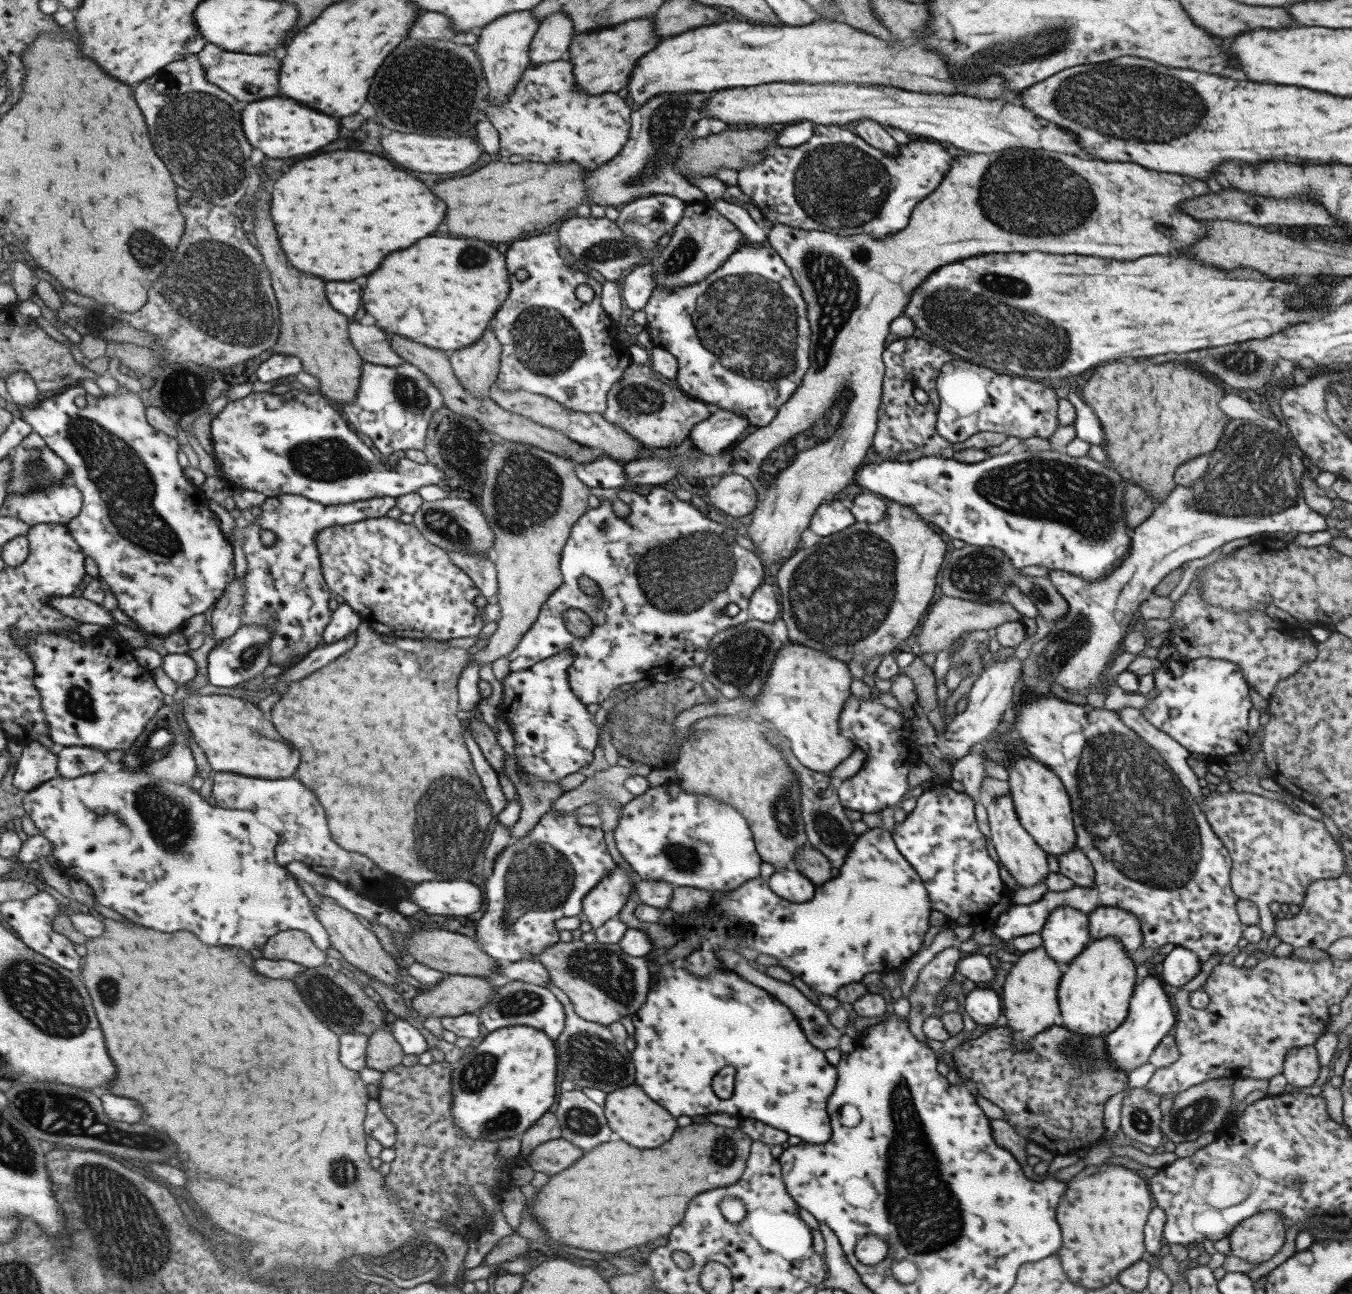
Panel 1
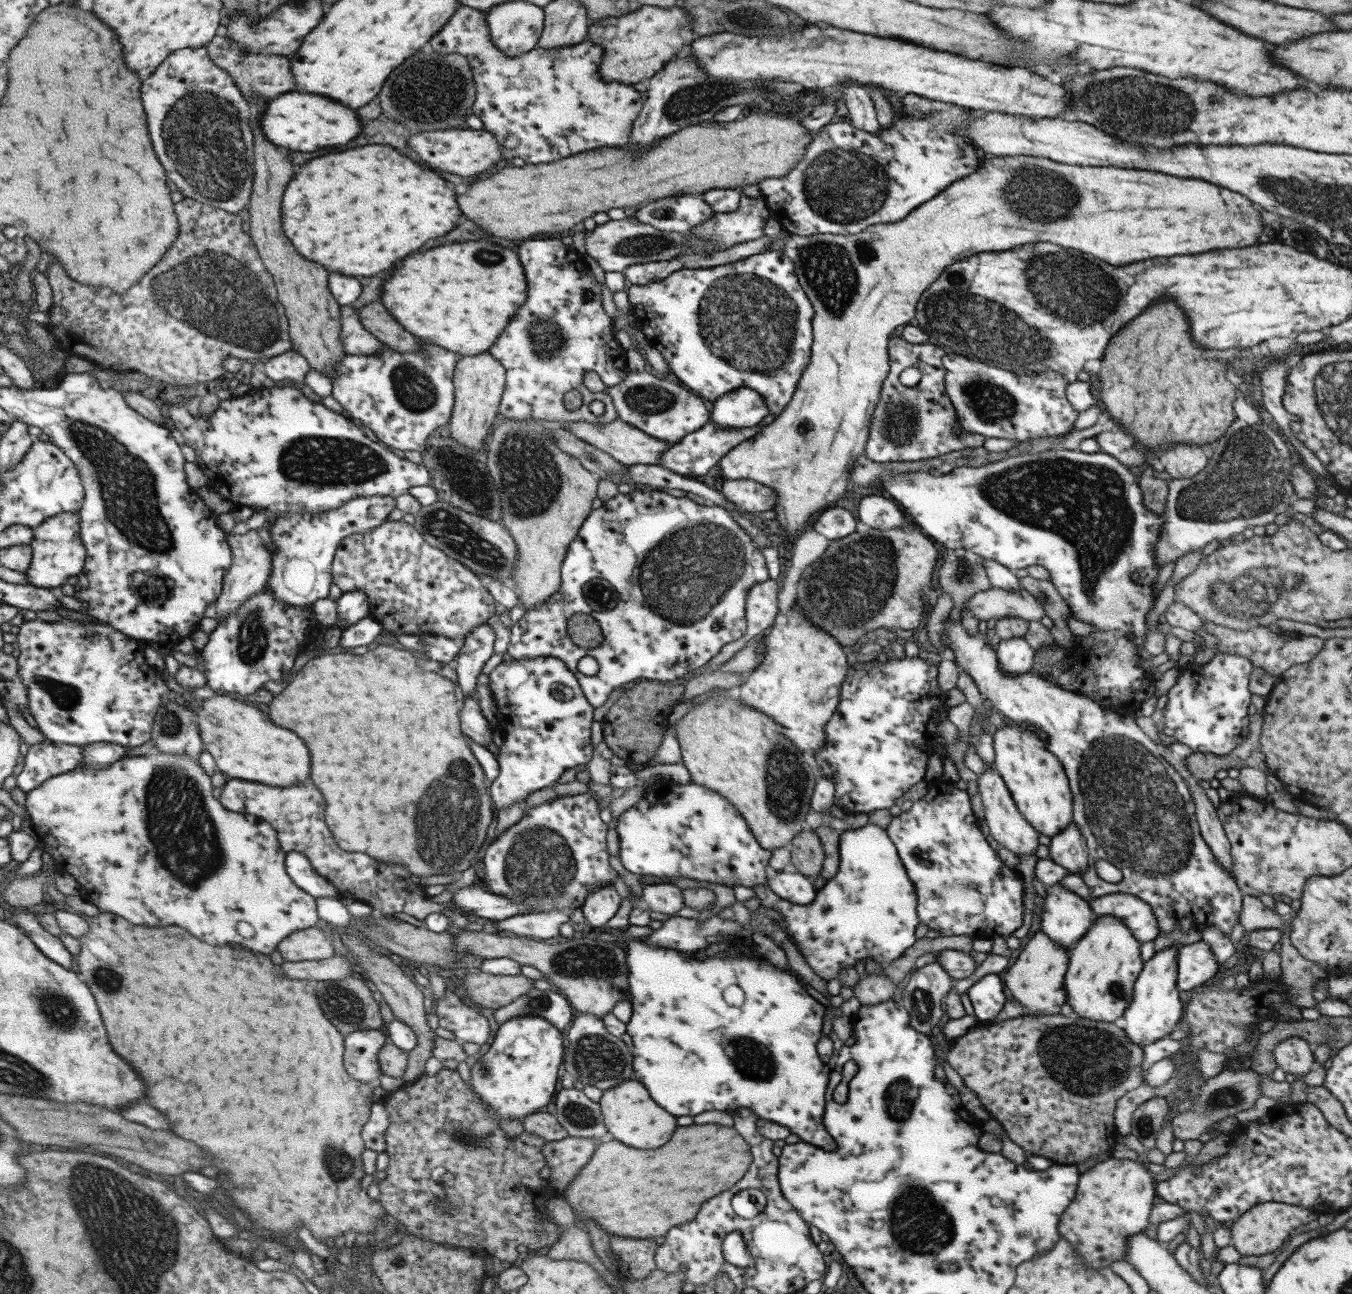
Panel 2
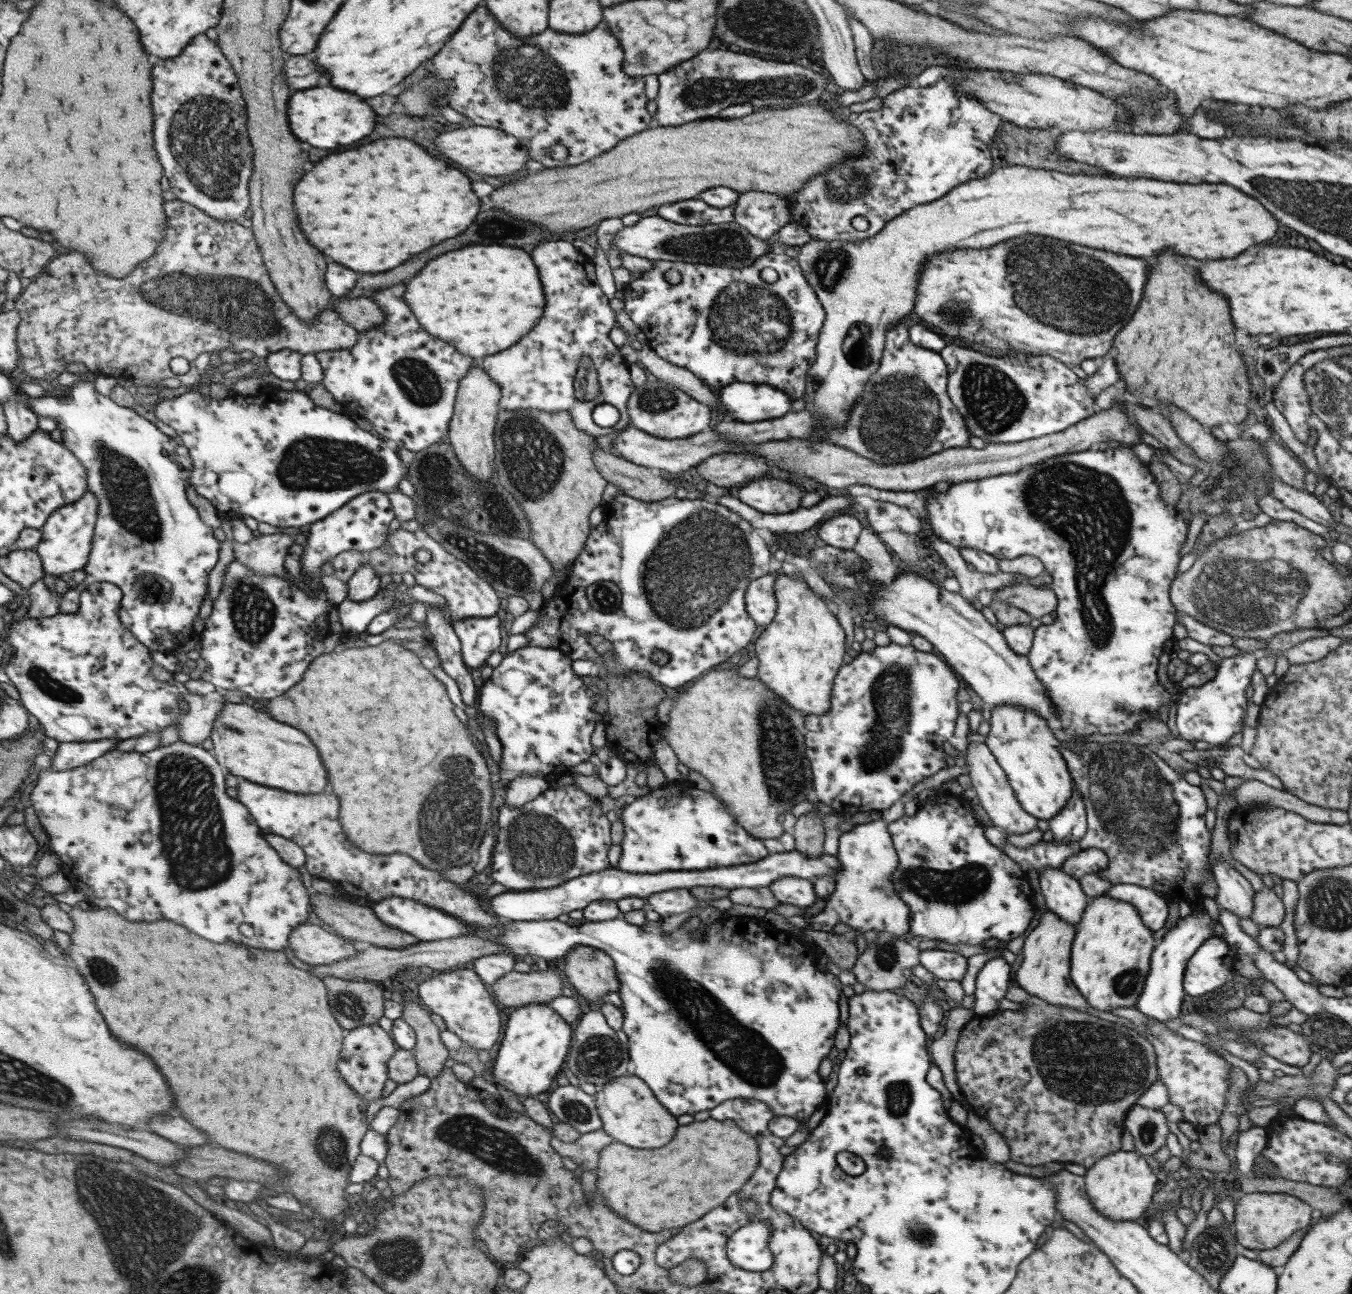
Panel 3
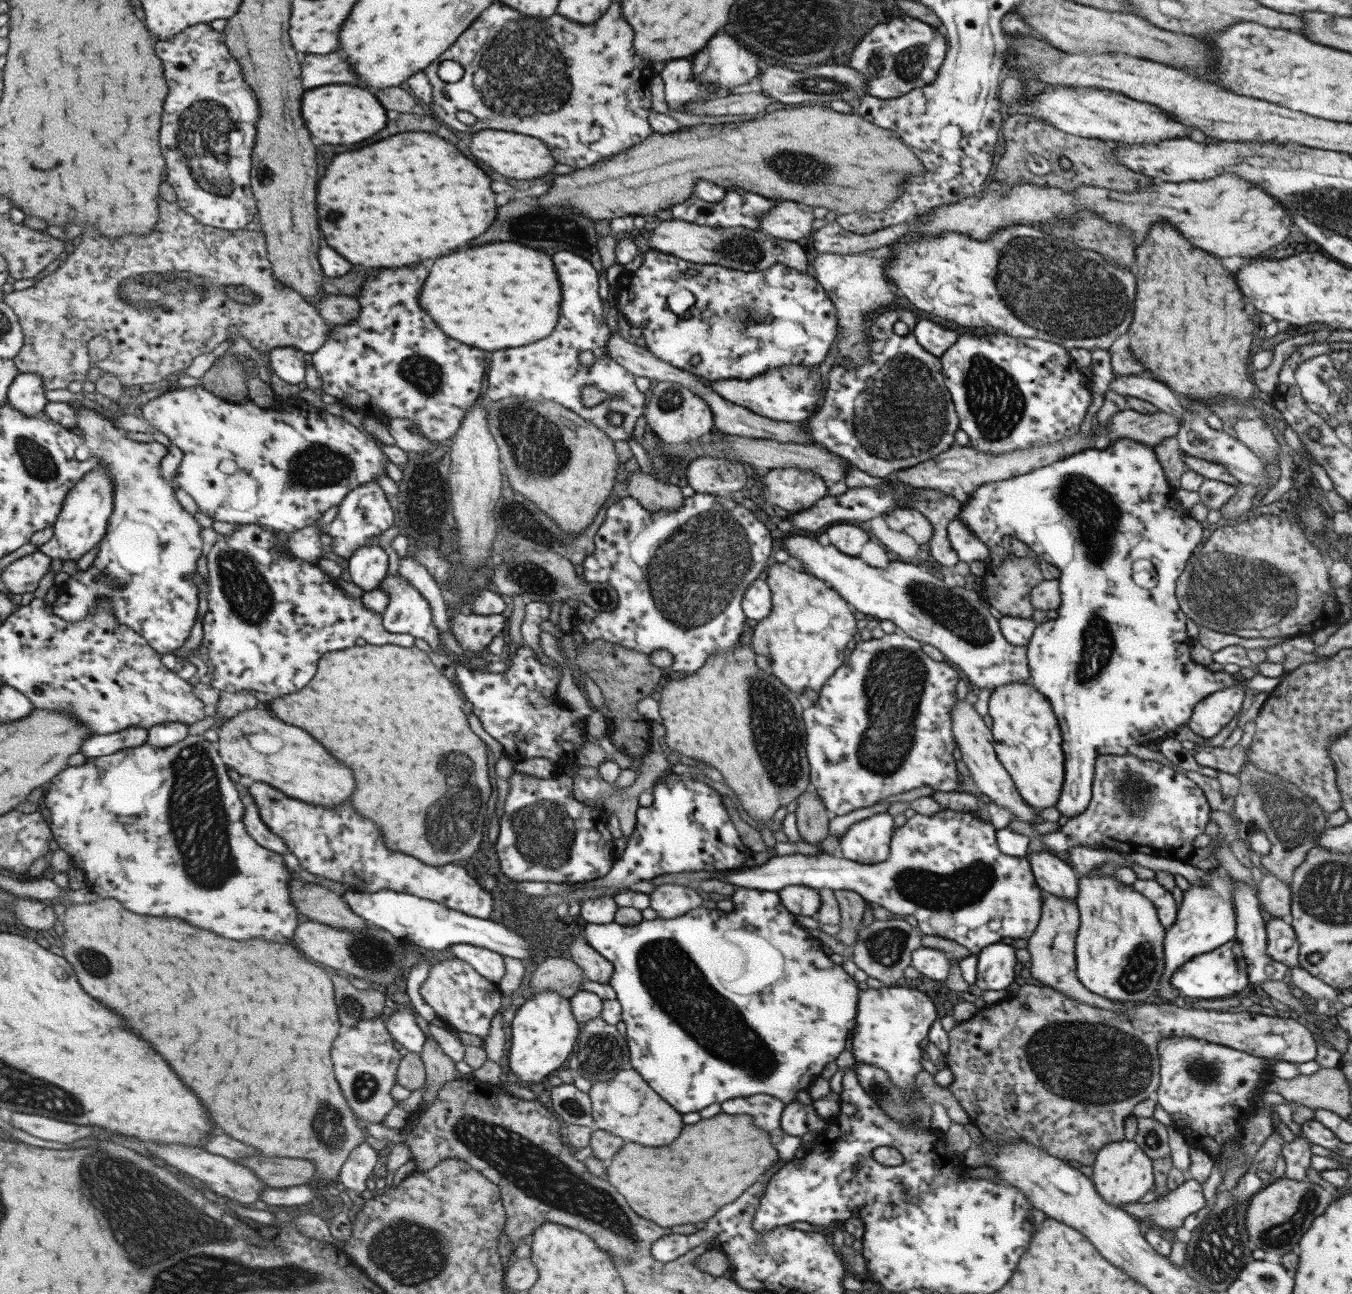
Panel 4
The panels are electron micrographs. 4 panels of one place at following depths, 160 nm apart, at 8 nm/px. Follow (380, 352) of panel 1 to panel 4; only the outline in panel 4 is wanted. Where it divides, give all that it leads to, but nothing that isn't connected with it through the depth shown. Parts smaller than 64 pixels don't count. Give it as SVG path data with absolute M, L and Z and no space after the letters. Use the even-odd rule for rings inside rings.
M158 198L158 201L160 217L159 224L155 226L155 232L151 232L150 235L125 234L121 239L112 239L105 238L97 230L97 226L93 226L93 228L89 228L89 232L85 232L83 242L78 244L74 251L67 256L63 265L59 265L50 275L43 277L32 287L3 294L3 300L11 308L14 308L24 330L24 347L14 358L15 366L19 368L20 372L40 374L44 378L47 390L63 390L63 388L69 388L71 382L83 383L89 376L91 366L95 366L89 358L89 340L95 336L107 336L113 344L111 358L103 360L99 368L103 372L116 374L126 386L155 384L155 382L165 380L165 376L169 376L169 374L183 372L193 364L195 356L203 356L204 352L211 352L213 348L219 348L219 344L223 344L223 340L227 340L227 338L235 340L238 336L243 336L243 340L247 340L257 350L266 352L271 352L274 348L279 347L295 347L303 350L304 353L312 353L326 342L326 338L330 335L331 325L317 314L315 308L311 308L307 302L303 302L303 295L299 291L276 278L265 233L259 229L250 232L244 229L231 231L211 227L202 224L198 217L187 212L178 201L167 202L163 198Z

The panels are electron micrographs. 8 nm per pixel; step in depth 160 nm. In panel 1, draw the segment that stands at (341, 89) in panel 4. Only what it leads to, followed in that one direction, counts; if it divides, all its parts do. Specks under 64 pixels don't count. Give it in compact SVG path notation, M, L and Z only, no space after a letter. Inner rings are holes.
M267 98L249 103L245 108L245 124L247 138L259 150L263 150L269 158L293 158L315 152L337 138L339 124L335 118L303 108L301 102L291 98Z

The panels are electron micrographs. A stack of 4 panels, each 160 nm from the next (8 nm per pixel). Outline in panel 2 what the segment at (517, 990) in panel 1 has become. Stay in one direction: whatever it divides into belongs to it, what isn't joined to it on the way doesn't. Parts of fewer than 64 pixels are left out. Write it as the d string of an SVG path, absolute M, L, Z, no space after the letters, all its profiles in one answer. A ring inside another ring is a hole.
M533 987L527 994L518 996L513 1002L492 1011L492 1016L499 1025L516 1016L531 1015L540 1016L563 1032L576 1013L569 1001L559 992L537 990Z

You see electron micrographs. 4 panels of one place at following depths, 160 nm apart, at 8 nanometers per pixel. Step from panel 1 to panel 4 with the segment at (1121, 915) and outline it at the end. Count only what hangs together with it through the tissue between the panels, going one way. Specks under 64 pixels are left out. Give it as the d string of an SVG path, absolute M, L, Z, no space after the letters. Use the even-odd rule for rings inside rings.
M1135 879L1131 885L1137 892L1146 896L1153 904L1164 929L1168 929L1176 919L1177 906L1171 891L1165 890L1155 879Z

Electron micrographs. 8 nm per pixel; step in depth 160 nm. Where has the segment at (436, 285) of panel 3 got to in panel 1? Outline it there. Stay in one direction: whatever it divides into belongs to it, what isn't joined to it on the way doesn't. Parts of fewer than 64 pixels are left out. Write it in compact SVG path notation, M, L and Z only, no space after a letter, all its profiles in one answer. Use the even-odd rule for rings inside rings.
M427 236L411 248L391 252L379 264L379 268L367 276L367 286L363 290L361 302L365 306L365 312L375 318L375 324L379 328L405 336L411 341L417 340L419 344L425 344L429 348L450 353L481 338L487 322L493 318L495 310L503 304L507 294L509 282L501 252L497 252L495 248L487 250L487 242L483 240Z

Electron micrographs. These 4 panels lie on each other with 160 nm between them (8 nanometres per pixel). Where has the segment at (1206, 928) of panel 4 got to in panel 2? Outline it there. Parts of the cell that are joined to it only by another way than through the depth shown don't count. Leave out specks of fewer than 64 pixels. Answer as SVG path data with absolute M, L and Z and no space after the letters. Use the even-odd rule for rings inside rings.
M1170 945L1153 953L1153 956L1142 963L1133 985L1132 999L1123 1012L1119 1024L1127 1038L1139 1048L1143 1044L1151 1044L1165 1035L1169 1035L1176 1027L1181 1016L1181 1002L1176 988L1176 968L1179 945Z

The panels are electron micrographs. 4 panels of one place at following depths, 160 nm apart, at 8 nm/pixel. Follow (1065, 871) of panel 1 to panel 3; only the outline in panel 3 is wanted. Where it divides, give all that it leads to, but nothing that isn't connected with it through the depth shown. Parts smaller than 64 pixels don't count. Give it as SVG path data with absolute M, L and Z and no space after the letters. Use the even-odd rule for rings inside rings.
M1072 788L1071 796L1064 807L1048 820L1048 829L1052 832L1053 840L1073 842L1080 839L1086 831L1086 812L1082 794Z

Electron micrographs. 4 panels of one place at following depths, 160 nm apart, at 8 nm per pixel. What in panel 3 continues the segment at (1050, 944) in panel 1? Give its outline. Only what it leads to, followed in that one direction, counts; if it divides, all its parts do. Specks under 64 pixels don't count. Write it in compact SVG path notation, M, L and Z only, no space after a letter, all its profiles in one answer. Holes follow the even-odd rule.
M1043 867L1038 872L1038 883L1040 893L1045 901L1046 910L1055 913L1059 920L1075 926L1079 922L1081 913L1089 899L1083 894L1078 879L1064 873L1059 867Z

